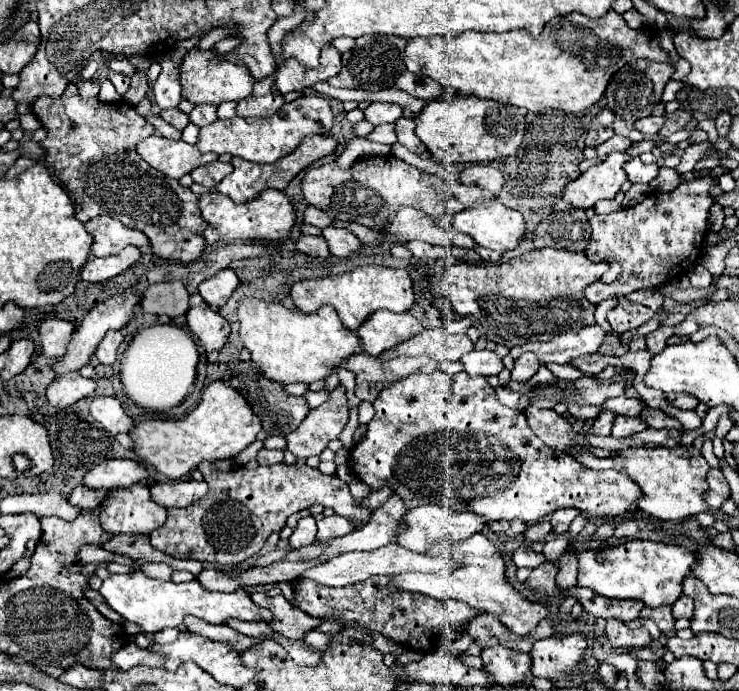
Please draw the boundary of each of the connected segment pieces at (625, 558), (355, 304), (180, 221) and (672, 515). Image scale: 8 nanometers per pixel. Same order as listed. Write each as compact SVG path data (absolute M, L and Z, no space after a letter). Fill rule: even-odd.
M629 540L615 548L581 552L577 554L577 560L579 586L587 586L605 598L641 600L645 602L645 606L657 608L663 604L675 604L675 600L681 596L681 586L685 576L691 572L695 552L685 546L671 546L649 540Z
M363 266L363 268L355 268L353 272L345 272L339 276L297 282L291 288L291 298L293 298L293 304L305 314L313 314L321 306L331 304L337 310L339 318L343 320L345 328L357 330L361 322L365 322L373 312L381 308L391 310L391 312L409 310L415 300L415 294L413 294L413 284L411 284L407 270L401 270L401 268L395 270L395 268L385 268L385 266Z
M69 84L65 94L59 100L49 96L39 96L31 104L31 112L39 118L41 126L47 128L47 138L41 142L47 150L47 162L53 168L59 182L65 190L75 198L75 216L81 222L87 222L95 216L111 216L121 220L129 228L137 228L151 240L151 250L155 256L165 260L179 260L179 262L193 262L201 256L205 248L203 230L207 228L201 212L199 212L199 196L193 194L189 188L181 186L177 180L167 178L165 174L153 170L145 160L141 160L135 152L137 142L145 140L153 134L153 126L143 120L137 110L119 100L113 104L103 104L99 98L83 100L77 92L75 84Z
M677 446L677 448L627 448L615 458L599 460L601 468L615 468L617 472L625 472L633 478L641 490L643 498L637 502L639 508L659 520L683 520L687 516L695 516L699 512L707 512L709 506L705 502L705 494L709 492L705 474L709 470L707 460L693 446Z

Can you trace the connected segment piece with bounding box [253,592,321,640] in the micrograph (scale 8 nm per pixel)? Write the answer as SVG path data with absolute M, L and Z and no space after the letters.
M255 592L253 602L269 608L275 616L275 620L271 622L273 630L291 638L291 640L303 640L305 632L315 630L321 624L319 618L313 618L313 616L305 614L303 610L291 606L283 596L269 598L265 592Z

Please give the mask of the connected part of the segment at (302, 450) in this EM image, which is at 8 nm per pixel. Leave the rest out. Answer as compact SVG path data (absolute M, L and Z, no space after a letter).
M337 386L325 404L313 408L299 428L287 434L287 450L297 458L319 456L343 432L347 418L347 394L343 386Z

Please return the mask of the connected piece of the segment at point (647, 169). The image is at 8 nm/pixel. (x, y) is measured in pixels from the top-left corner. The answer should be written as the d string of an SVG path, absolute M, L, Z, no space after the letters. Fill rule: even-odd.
M633 158L633 160L625 162L625 172L631 182L645 182L647 184L657 176L659 166L657 164L643 164L641 158Z

